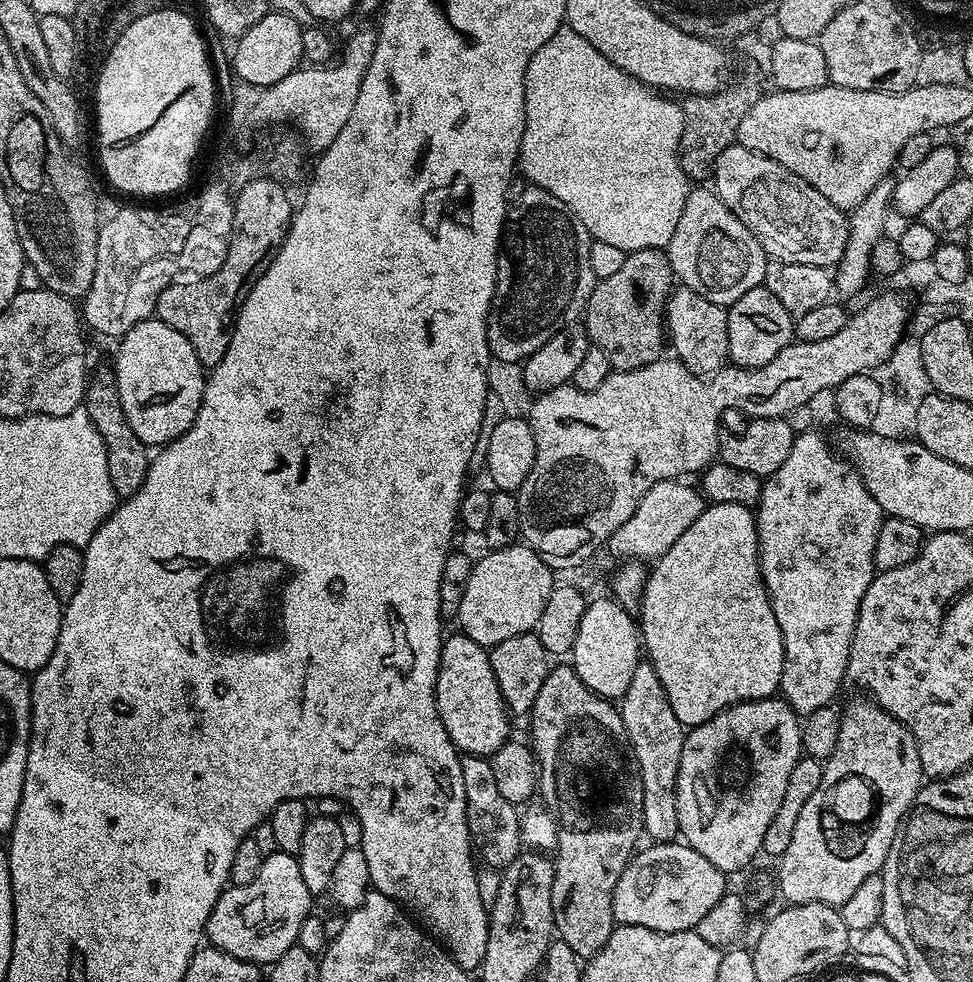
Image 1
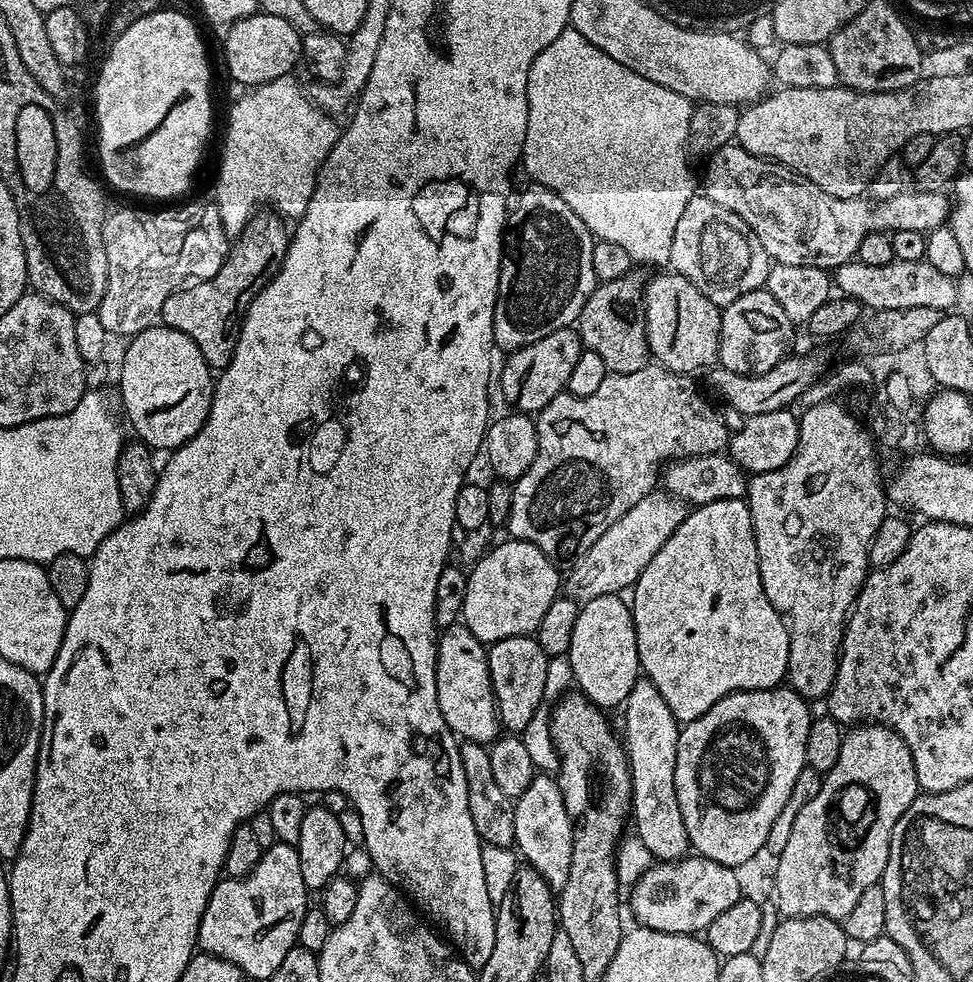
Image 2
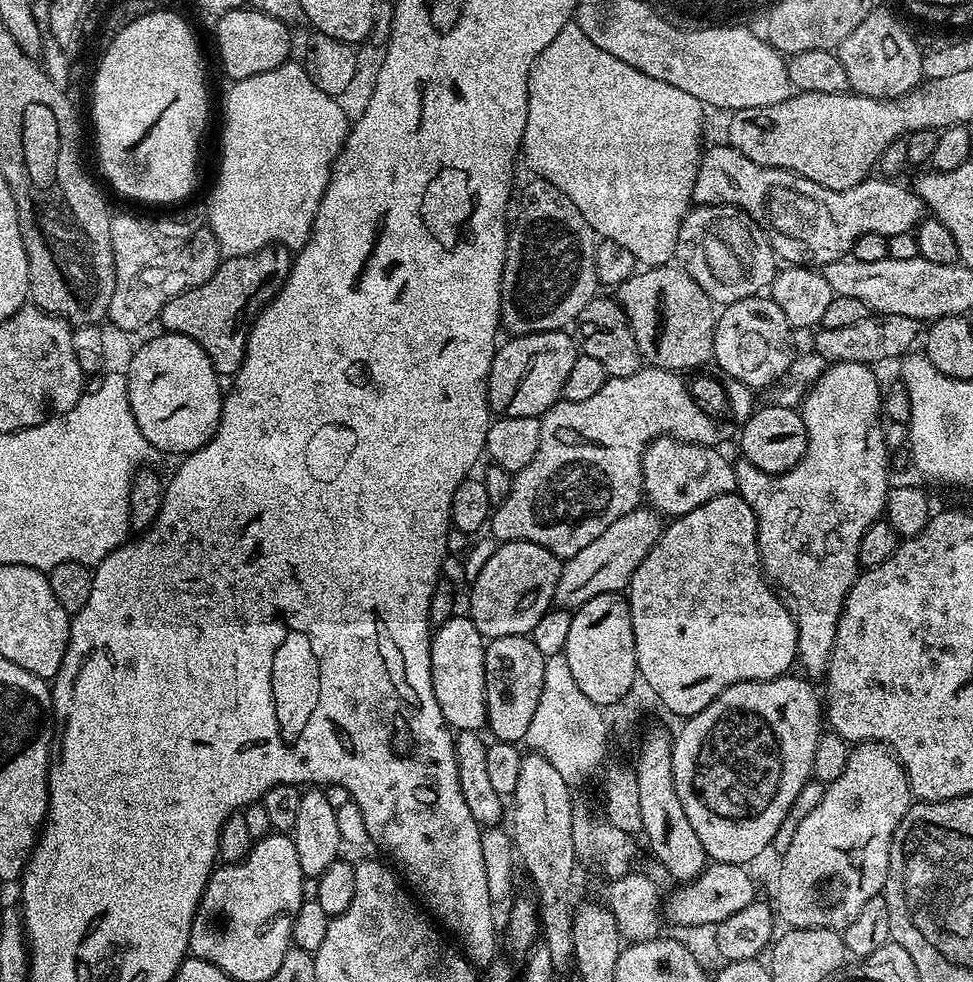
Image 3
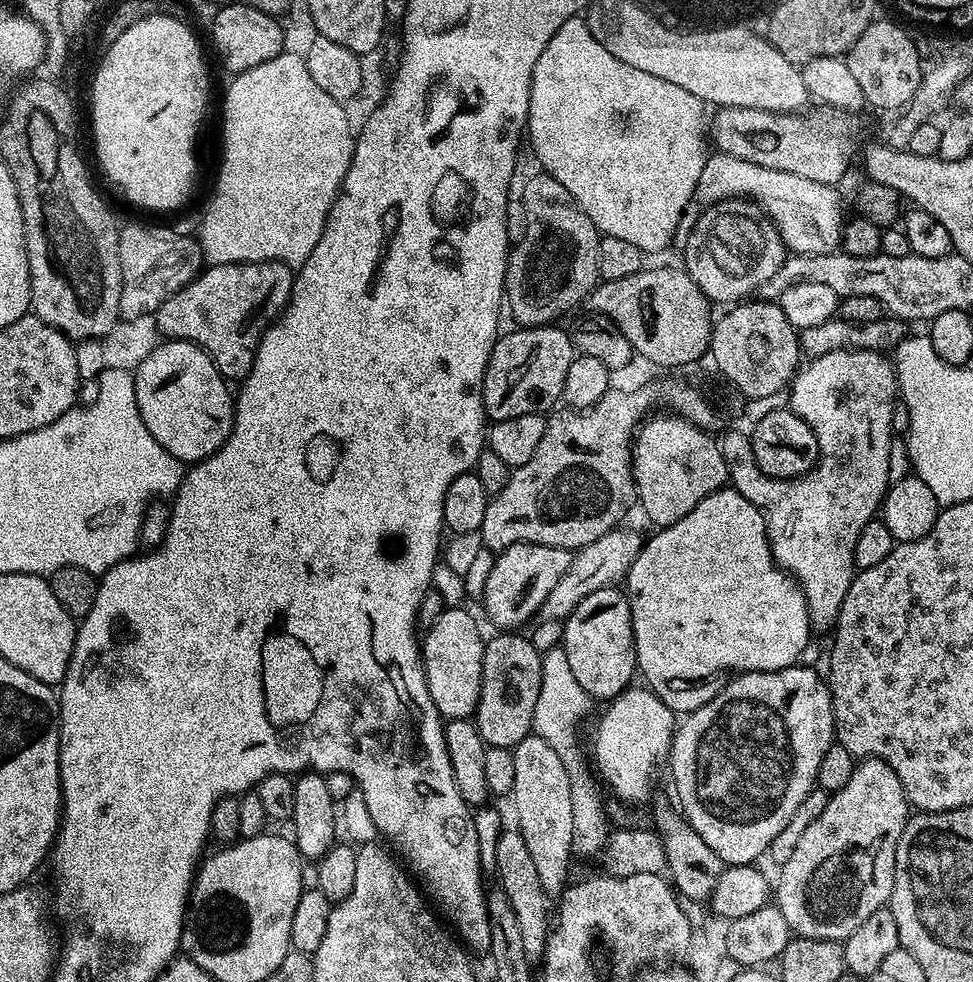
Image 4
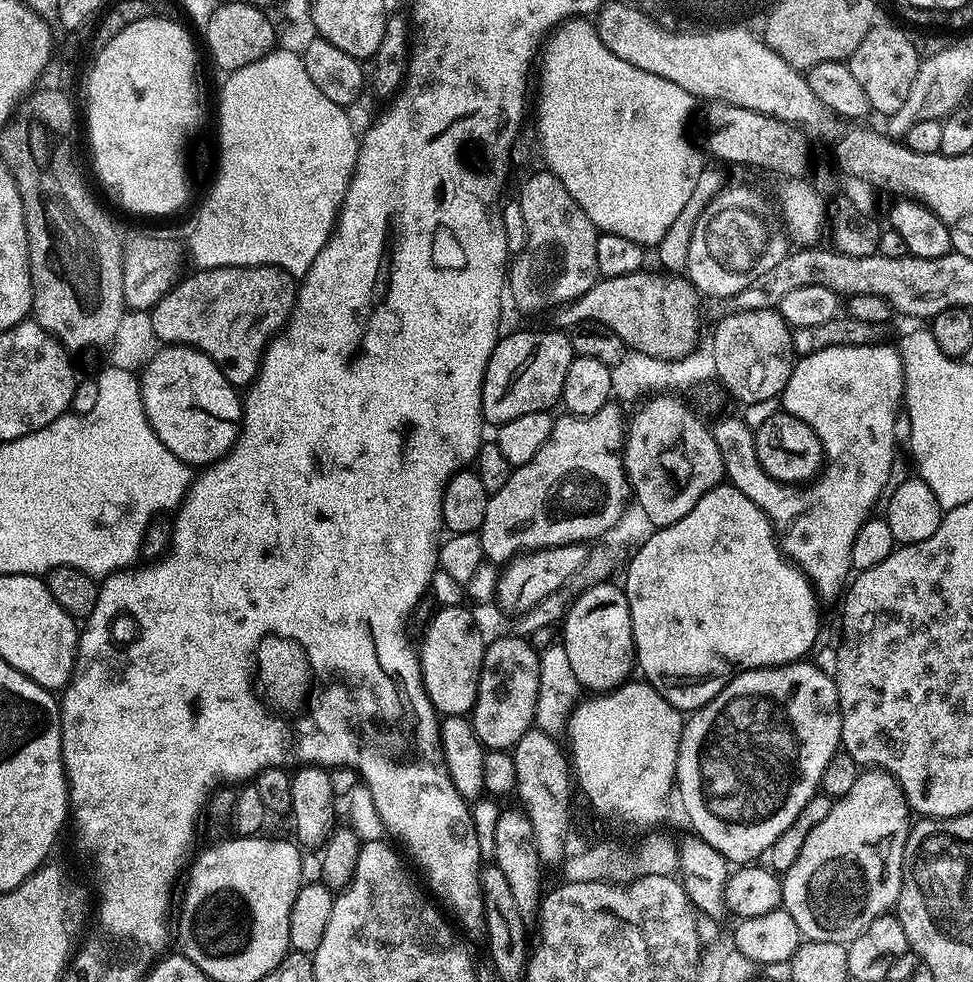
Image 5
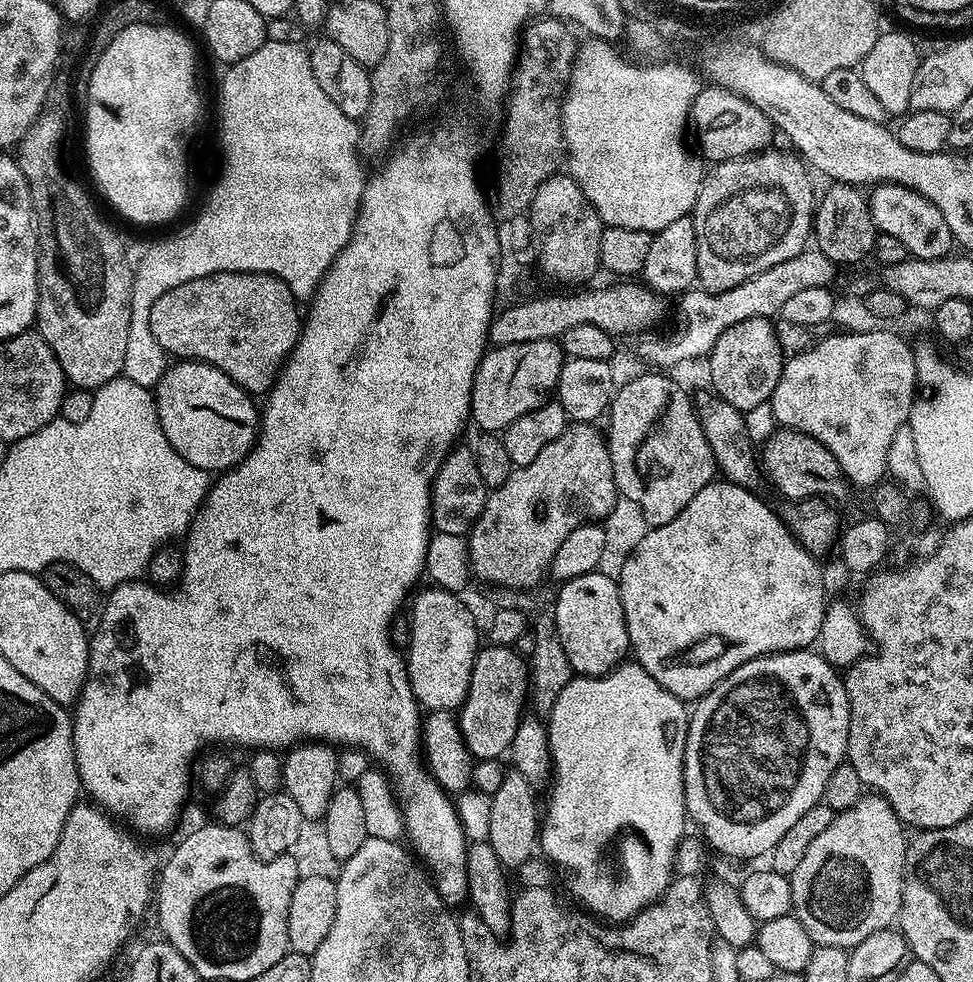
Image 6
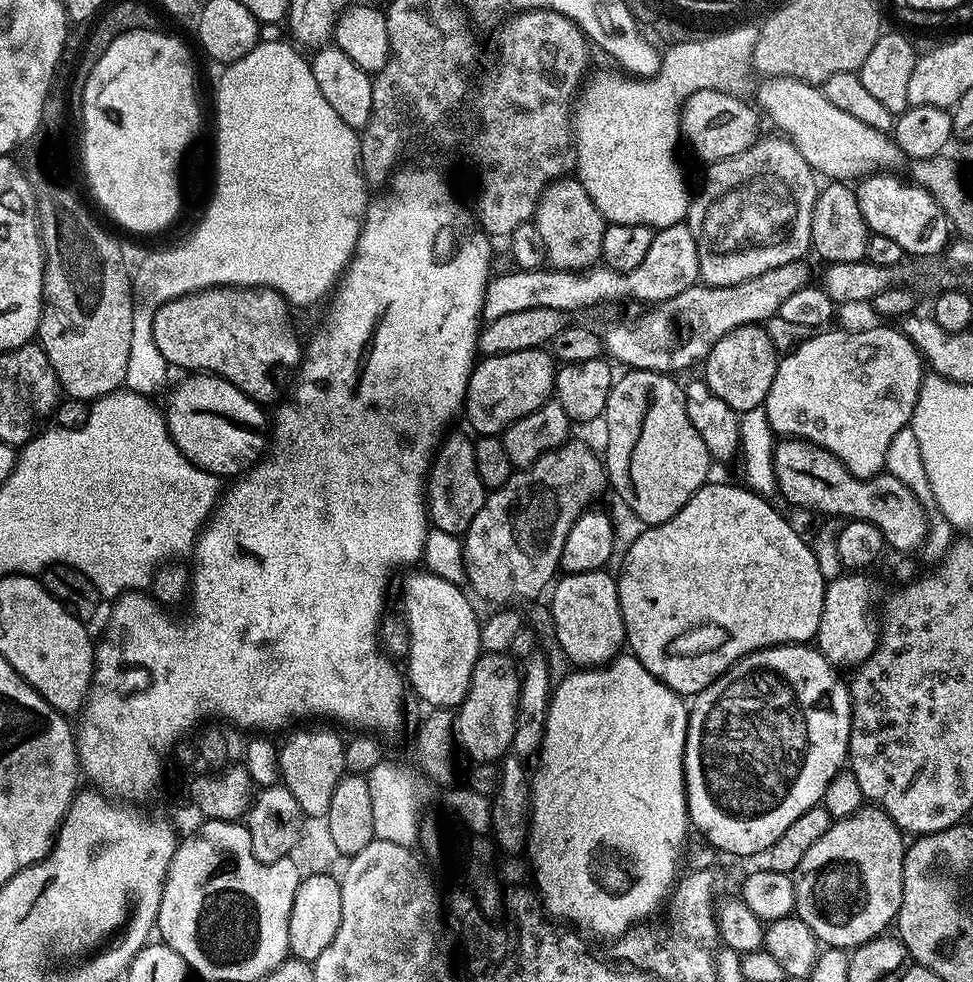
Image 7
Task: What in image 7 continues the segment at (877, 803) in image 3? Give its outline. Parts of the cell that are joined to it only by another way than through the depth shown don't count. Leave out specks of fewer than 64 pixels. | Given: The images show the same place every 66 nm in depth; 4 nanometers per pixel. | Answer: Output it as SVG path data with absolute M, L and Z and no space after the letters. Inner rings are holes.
M865 806L845 820L832 823L830 830L810 846L806 858L802 858L794 876L796 886L795 915L820 941L830 948L851 950L859 944L883 936L893 927L902 906L902 882L904 881L904 853L906 836L892 819L875 806Z

